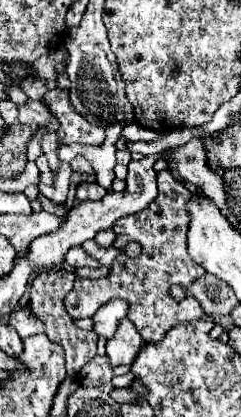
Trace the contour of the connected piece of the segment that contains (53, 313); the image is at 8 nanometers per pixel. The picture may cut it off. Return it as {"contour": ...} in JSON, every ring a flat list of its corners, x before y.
{"contour":[[63,269,41,271,35,279,35,291,31,291,31,299,29,299,31,311,45,323,45,333,49,335,49,339,53,343,59,343,65,349,67,375,71,375,71,377,75,377,77,371,97,355,97,335,93,331,83,331,79,327,75,327,73,319,67,315,67,311,63,307,65,295,73,289,73,281,75,281,75,275,71,271,63,271]]}

